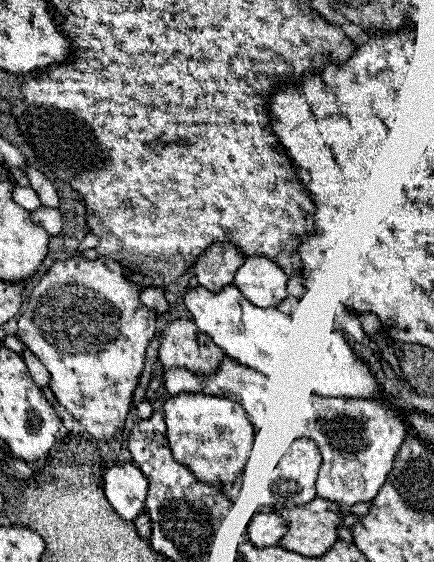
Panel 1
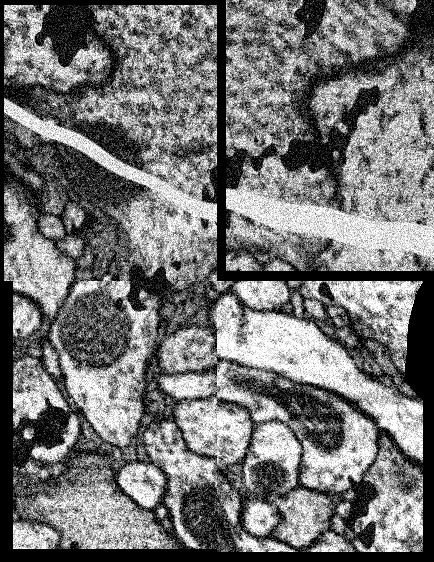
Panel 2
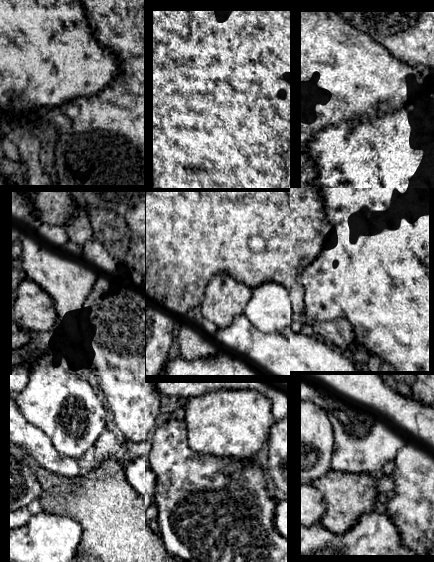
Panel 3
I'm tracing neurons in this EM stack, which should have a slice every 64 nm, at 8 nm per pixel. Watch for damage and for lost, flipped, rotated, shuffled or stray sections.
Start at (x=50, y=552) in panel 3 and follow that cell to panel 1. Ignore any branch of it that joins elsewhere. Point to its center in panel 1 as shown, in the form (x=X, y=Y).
(x=10, y=553)

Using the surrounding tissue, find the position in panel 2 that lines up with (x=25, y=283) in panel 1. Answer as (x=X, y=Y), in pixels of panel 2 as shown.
(x=56, y=295)

